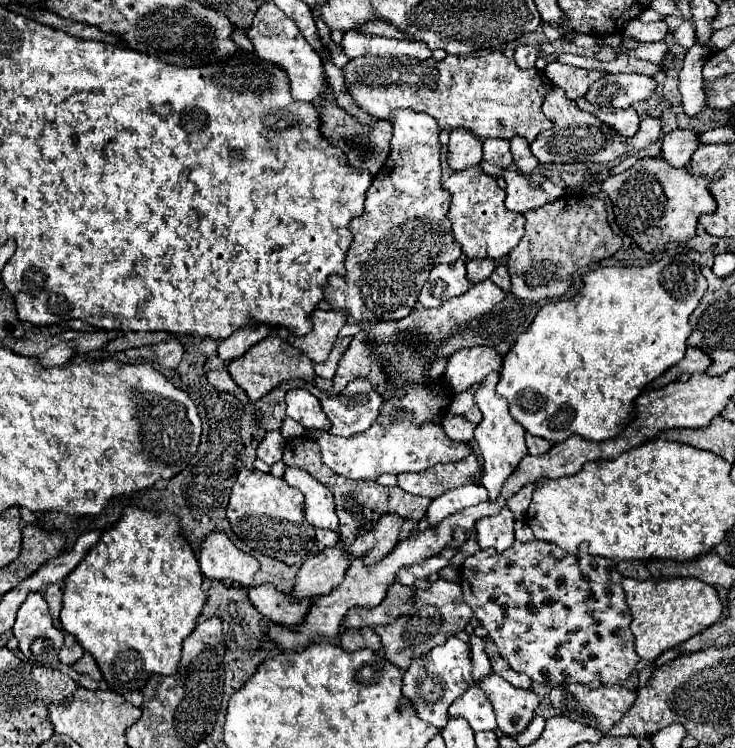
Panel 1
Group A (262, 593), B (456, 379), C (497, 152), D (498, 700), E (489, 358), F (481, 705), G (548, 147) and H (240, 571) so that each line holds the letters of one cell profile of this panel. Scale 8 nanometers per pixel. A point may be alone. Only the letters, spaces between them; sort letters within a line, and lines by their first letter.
A
B E
C
D
F
G
H

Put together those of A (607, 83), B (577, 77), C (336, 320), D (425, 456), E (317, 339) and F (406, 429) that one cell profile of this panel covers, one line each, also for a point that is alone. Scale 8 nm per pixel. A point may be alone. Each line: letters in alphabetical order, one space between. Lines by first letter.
A
B
C E
D F

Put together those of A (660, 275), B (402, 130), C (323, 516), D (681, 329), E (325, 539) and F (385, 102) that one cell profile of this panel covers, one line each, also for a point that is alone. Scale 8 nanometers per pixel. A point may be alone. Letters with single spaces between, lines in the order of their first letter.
A D
B
C
E
F

